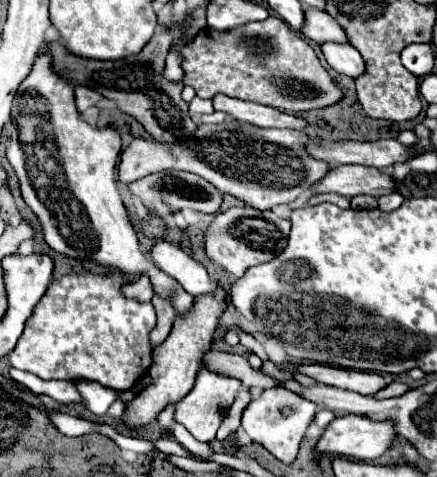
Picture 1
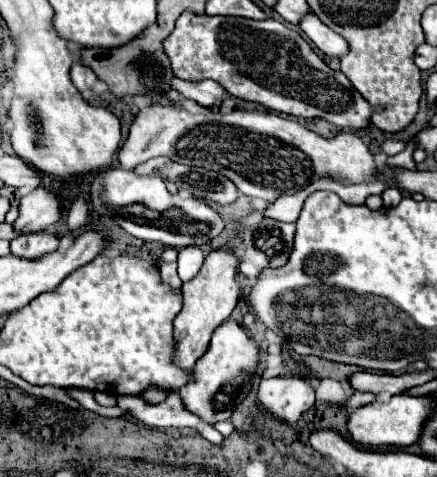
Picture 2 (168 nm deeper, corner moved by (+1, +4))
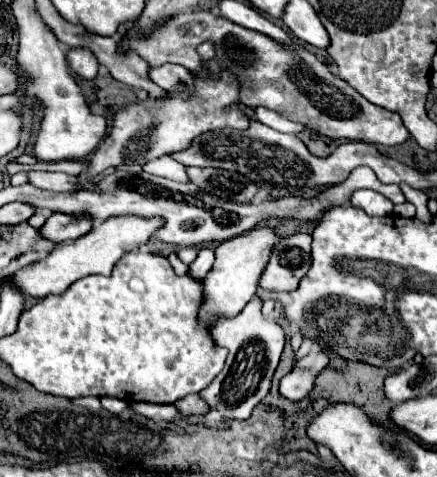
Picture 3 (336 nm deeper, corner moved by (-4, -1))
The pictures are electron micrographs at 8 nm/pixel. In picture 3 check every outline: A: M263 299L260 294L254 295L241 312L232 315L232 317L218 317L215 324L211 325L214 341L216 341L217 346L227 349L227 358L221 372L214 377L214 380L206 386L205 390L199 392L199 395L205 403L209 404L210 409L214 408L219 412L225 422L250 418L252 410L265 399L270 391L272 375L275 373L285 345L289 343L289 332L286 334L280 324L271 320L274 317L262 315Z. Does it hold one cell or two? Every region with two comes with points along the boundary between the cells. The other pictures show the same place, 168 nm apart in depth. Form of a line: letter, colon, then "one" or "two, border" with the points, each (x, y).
A: one

